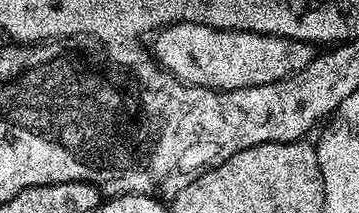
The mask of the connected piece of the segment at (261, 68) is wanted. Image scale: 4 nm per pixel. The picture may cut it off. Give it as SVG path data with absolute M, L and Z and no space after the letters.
M178 21L155 34L150 52L160 68L187 85L227 91L255 85L269 85L302 71L312 62L314 49L307 41L295 41L265 33L237 29L211 29L205 25Z

